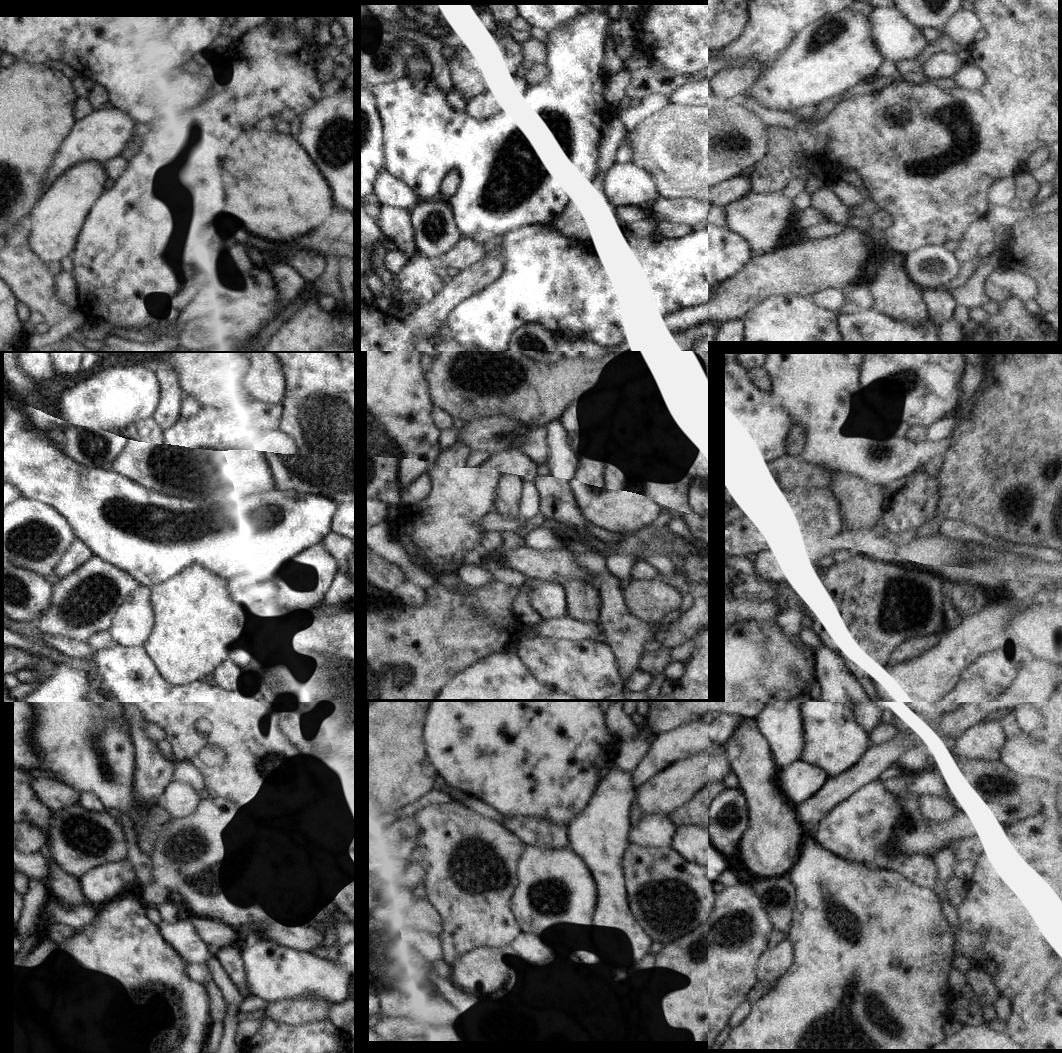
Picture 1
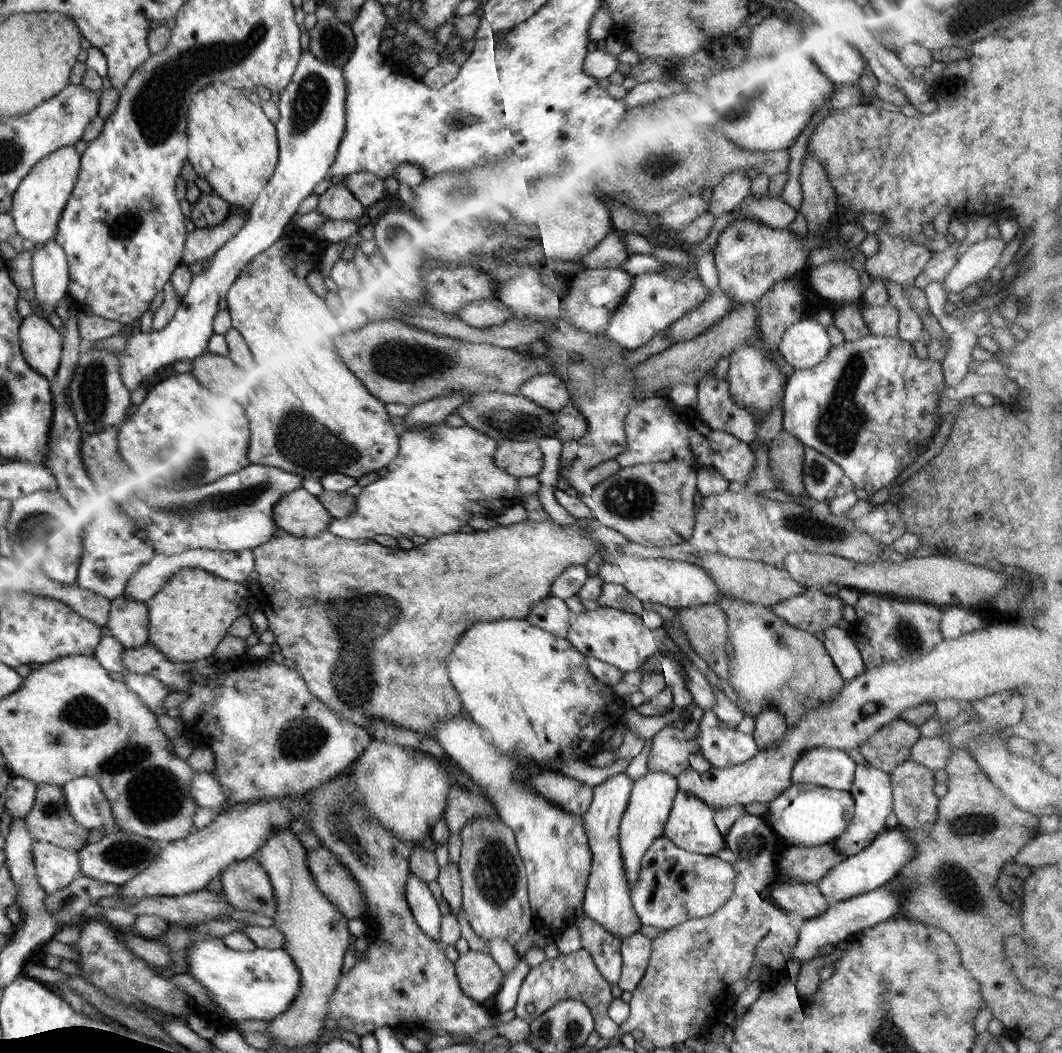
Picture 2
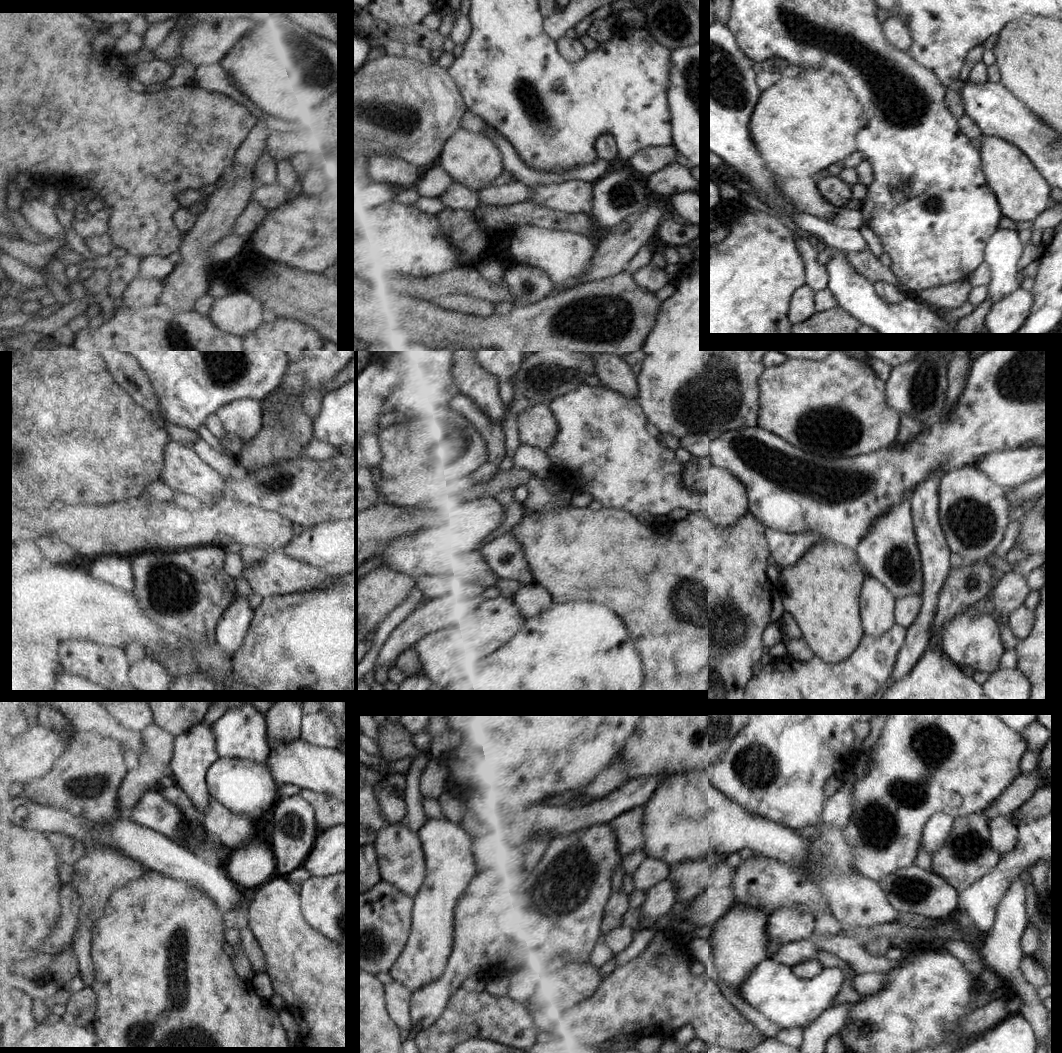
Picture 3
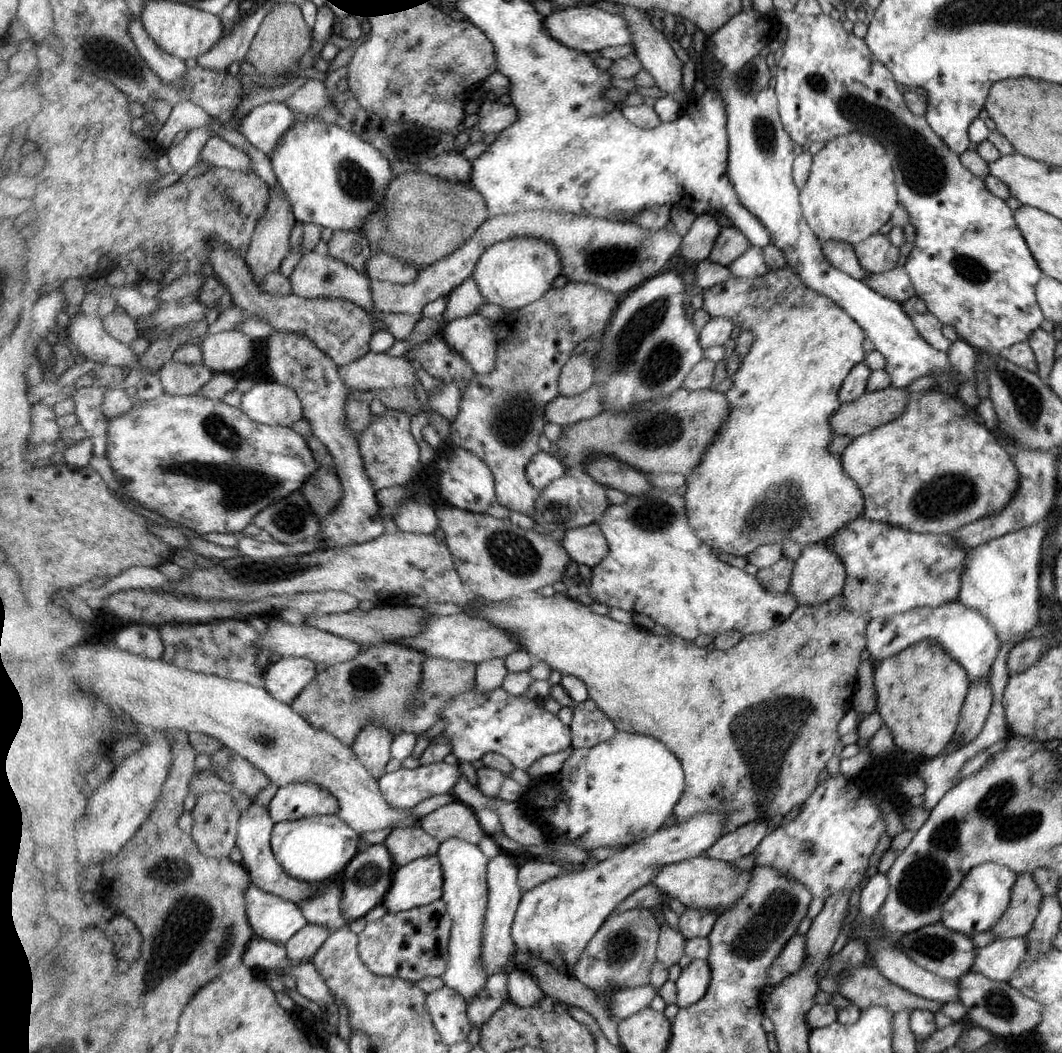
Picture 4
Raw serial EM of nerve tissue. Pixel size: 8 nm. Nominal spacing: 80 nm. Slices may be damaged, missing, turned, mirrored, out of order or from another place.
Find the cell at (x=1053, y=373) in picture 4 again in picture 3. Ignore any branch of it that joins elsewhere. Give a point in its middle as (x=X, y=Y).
(x=1006, y=315)

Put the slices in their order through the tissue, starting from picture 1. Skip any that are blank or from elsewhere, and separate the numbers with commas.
1, 3, 2, 4

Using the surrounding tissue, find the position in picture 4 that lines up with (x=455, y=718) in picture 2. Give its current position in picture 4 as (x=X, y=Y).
(x=673, y=833)

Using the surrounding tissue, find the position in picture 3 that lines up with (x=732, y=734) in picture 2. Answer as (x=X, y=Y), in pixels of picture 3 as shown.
(x=326, y=717)

